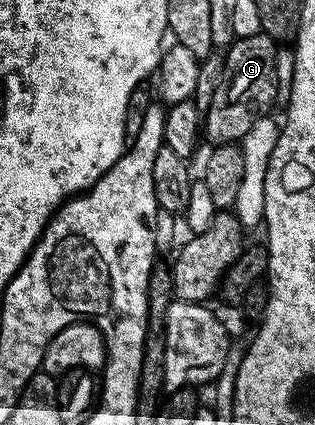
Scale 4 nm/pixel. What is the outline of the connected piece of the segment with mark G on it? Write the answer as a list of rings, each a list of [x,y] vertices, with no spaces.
[[[264,32],[255,34],[251,38],[236,38],[228,45],[225,55],[225,76],[221,85],[215,90],[211,106],[203,114],[203,136],[210,140],[210,145],[237,144],[255,126],[260,116],[270,111],[269,107],[277,104],[277,79],[275,78],[275,54],[278,45],[265,35]]]

